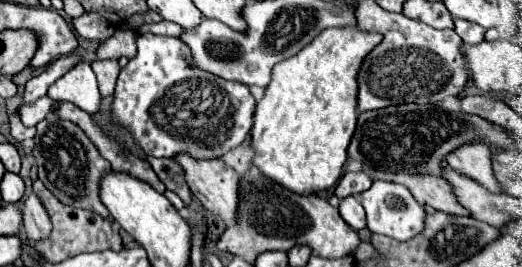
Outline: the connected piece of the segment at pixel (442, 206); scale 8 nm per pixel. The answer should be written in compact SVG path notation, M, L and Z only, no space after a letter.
M374 172L376 180L388 180L396 184L404 184L416 202L422 206L430 206L440 212L448 214L464 214L468 216L468 210L464 210L456 198L452 196L452 186L442 180L440 176L430 176L430 174L380 174Z

